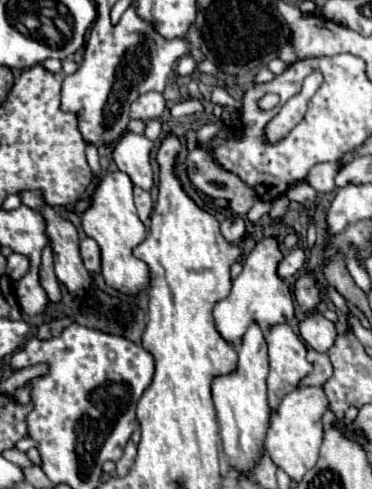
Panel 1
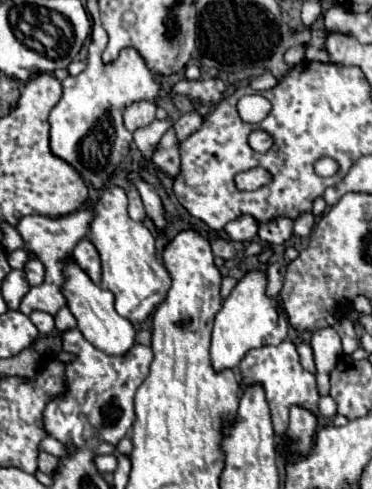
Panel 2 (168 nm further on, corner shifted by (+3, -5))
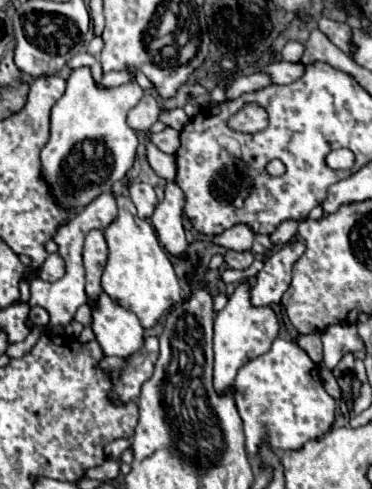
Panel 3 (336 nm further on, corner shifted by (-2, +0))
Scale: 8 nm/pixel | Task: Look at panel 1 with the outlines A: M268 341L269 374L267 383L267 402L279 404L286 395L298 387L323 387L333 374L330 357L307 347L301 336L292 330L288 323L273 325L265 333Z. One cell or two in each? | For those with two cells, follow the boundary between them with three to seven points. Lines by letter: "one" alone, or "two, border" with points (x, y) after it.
A: two, border (307, 347), (306, 358), (312, 365), (312, 368), (299, 381), (299, 386)

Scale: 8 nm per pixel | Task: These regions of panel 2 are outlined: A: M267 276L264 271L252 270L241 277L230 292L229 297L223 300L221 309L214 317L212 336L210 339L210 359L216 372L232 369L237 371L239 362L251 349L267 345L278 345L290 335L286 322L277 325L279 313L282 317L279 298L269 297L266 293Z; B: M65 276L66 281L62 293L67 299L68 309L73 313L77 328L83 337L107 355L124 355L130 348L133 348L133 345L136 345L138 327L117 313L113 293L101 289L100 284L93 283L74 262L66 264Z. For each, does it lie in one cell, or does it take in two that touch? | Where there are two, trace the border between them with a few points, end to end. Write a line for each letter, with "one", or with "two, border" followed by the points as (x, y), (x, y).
A: one
B: one

